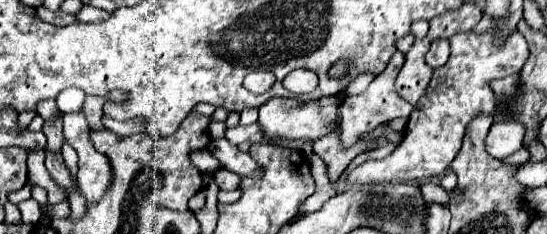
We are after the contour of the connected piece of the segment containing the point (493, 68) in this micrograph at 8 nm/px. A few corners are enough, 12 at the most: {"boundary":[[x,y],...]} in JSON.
{"boundary":[[515,31],[453,35],[405,137],[347,183],[411,183],[445,169],[491,79],[523,69]]}

